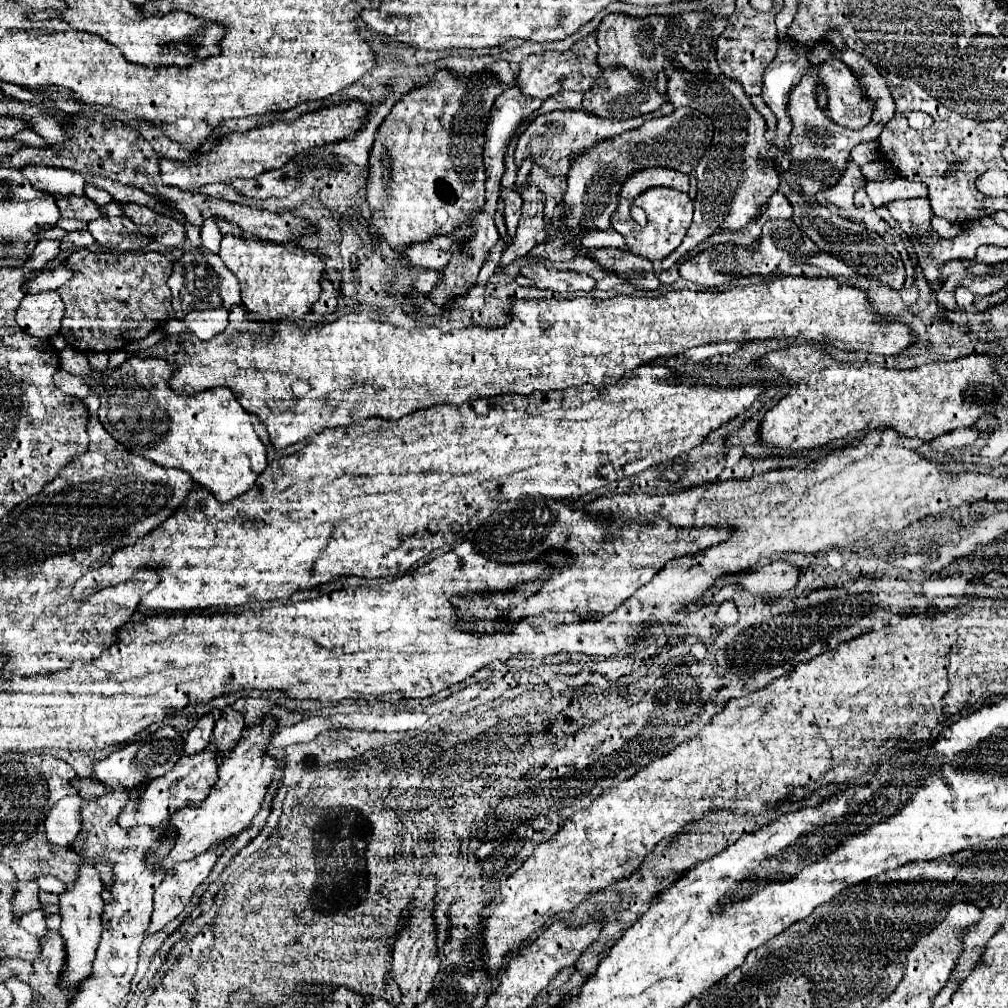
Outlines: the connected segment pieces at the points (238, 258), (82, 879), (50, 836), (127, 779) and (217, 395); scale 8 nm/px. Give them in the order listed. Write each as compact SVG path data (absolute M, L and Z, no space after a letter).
M225 234L219 256L225 266L237 276L241 284L241 300L251 320L301 320L319 300L319 282L323 278L327 260L325 254L271 240L245 240L243 236Z
M81 862L77 870L77 880L73 880L71 886L65 888L65 892L59 896L59 914L61 914L61 936L65 938L65 950L67 960L63 966L63 980L69 982L69 986L79 986L79 982L89 976L91 964L95 960L95 950L101 938L101 914L103 914L103 900L101 892L105 886L101 880L97 880L97 870L91 864Z
M73 794L73 796L65 796L63 800L59 800L51 814L45 820L45 832L47 832L47 840L51 844L57 846L71 846L79 828L81 828L81 820L79 820L79 810L81 810L81 796Z
M163 726L163 728L157 728L155 732L151 732L147 736L147 740L137 740L133 744L127 744L119 752L115 750L109 758L97 762L95 768L93 768L93 772L95 772L97 780L103 782L109 790L133 788L139 782L151 780L151 778L159 778L169 768L173 768L173 764L177 764L177 760L185 754L183 746L185 746L183 734L177 732L173 726Z
M127 358L119 368L109 374L105 382L105 392L101 394L101 408L97 412L103 428L133 454L145 460L153 460L159 466L179 468L187 472L193 482L207 488L221 502L229 502L231 498L245 494L253 486L261 470L267 466L265 446L253 430L249 412L241 408L239 400L225 386L209 388L195 396L177 396L169 388L167 380L163 380L169 378L171 372L173 366L161 358Z

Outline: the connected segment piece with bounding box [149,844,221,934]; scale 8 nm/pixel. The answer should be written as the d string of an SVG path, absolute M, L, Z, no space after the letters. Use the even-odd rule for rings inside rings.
M213 844L213 848L209 848L209 852L203 852L201 856L195 856L193 860L187 860L187 862L179 862L179 864L173 864L161 886L155 890L155 906L153 906L153 916L151 916L151 926L149 926L149 934L155 934L159 930L163 930L171 920L175 920L183 910L185 906L189 904L189 900L193 898L195 890L205 882L205 878L211 874L213 866L215 866L215 860L219 856L219 848L221 844Z

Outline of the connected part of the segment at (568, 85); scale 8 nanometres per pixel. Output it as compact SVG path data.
M589 34L587 38L581 38L565 52L541 52L541 54L531 54L523 58L519 72L517 72L517 86L523 90L525 96L545 100L563 90L587 92L593 86L599 72L601 68L597 66L595 34Z

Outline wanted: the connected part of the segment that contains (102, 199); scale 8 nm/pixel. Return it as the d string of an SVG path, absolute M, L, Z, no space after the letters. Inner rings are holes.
M87 186L85 188L85 196L89 196L93 202L97 202L99 206L105 206L107 202L111 202L113 198L111 198L111 194L107 194L105 190L101 190L101 188L95 188L95 186Z

